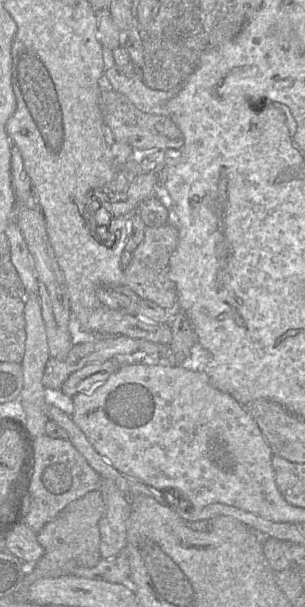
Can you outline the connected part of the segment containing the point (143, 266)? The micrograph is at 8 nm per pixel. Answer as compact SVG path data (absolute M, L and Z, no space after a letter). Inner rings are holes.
M172 223L146 227L143 241L133 252L129 266L124 269L124 285L131 288L141 299L153 301L164 309L176 309L177 292L175 283L169 275L169 262L178 242L178 229Z

